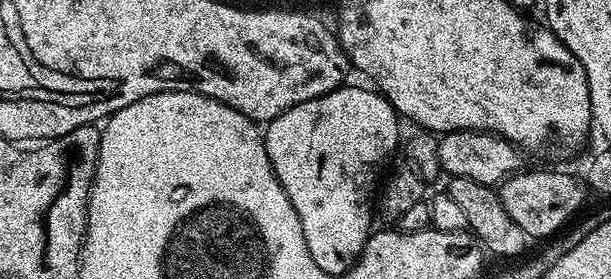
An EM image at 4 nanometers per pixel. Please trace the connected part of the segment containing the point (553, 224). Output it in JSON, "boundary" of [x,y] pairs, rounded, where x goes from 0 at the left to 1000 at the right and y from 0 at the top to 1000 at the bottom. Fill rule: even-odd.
{"boundary":[[[861,609],[846,616],[818,656],[815,692],[822,746],[828,746],[841,803],[848,803],[848,817],[854,817],[866,857],[902,857],[912,832],[921,828],[921,810],[948,760],[956,695],[959,699],[959,670],[944,627],[941,638],[939,627],[921,624],[917,609]]]}

